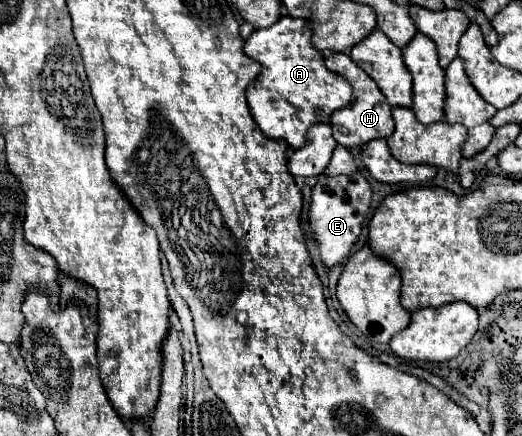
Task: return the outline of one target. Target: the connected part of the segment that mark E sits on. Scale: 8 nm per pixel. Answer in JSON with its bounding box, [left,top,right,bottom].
[309,171,371,269]

